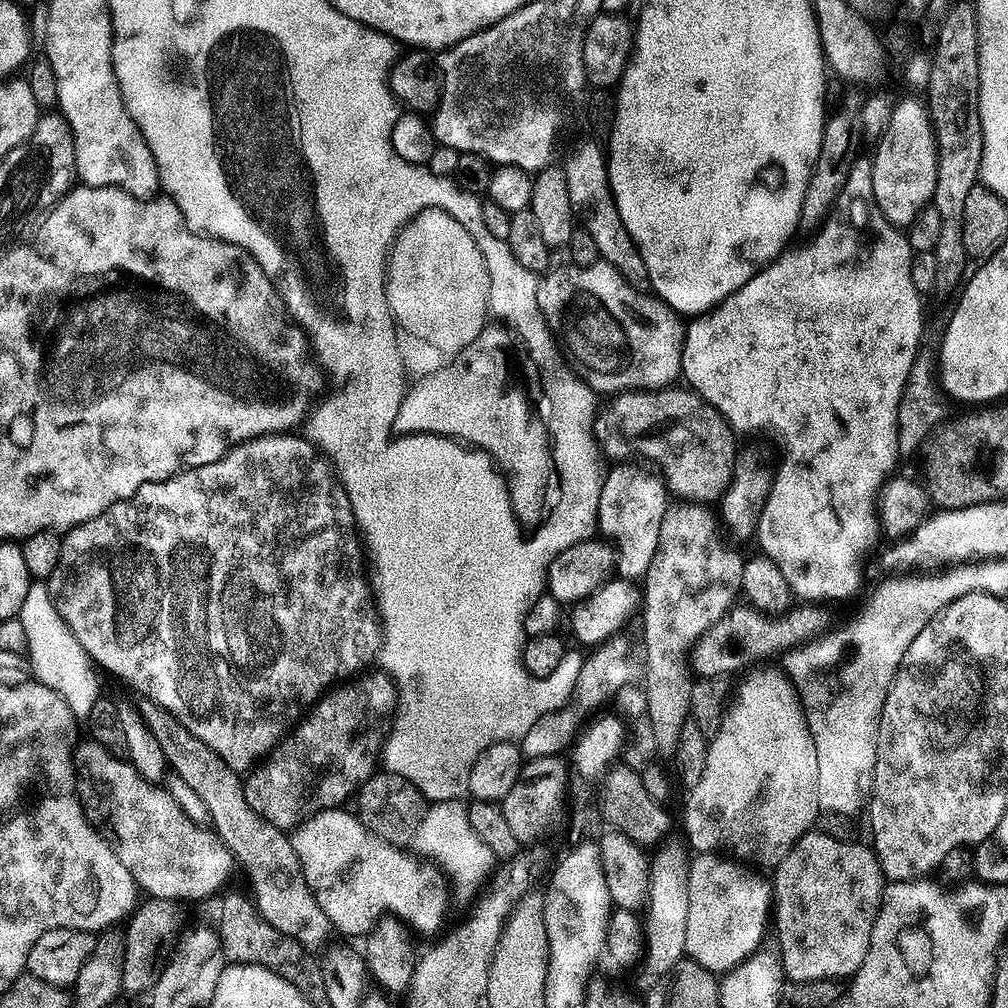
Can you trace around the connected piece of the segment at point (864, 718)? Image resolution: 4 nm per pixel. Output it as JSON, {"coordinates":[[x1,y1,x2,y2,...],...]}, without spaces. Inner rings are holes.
{"coordinates":[[988,562,983,567,976,564,956,566,943,574,916,574,896,578,900,580,888,580,877,586,876,593,872,596,872,605,853,624,838,632,829,631,811,644,784,653,783,675,791,681,796,695,800,697,804,717,818,750,818,802,824,812,852,816,859,808,861,811,865,807,866,794,872,791,872,771,876,768,876,735,880,733,882,706,894,682,898,666,906,650,910,650,910,642,918,638,921,630,941,608,951,604,959,596,971,592,995,593,1000,584,1000,572,994,565,995,563]]}

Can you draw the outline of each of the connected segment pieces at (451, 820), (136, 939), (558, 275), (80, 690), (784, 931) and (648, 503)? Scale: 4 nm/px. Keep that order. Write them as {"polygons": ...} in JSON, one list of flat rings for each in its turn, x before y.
{"polygons":[[[460,800,435,801,426,811,418,838,422,842,427,855,440,858,446,857,445,871,451,875,455,889,476,890,491,874,498,857,490,846,483,842,470,825,467,805]],[[149,897,132,913,126,924,128,929,124,932,124,950,121,955,121,986,125,993,129,992,132,996,139,992,148,994,158,982,178,940,176,931,180,928,179,907,181,905,175,900]],[[597,262,567,267,553,267,539,281,538,306,546,318,548,327,558,332,560,328,559,335,562,337,563,347,574,361,575,367,579,369,580,379,585,380,597,394,655,390,675,385,681,375,680,363,686,327,685,321,676,311,655,295,642,293,630,286,612,264]],[[33,582,30,590,26,590,26,602,22,602,18,618,26,630,26,655,32,665,33,677,61,696,77,721,87,721,90,710,94,710,94,702,102,698,100,678,96,674,98,670,86,654,82,642,78,642,70,626,66,626,60,609,56,607,53,589,47,583]],[[809,830,802,838,798,838,792,849,782,858,782,862,777,864,774,875,771,877,771,886,774,893,774,930,776,926,776,940,780,943,778,955,780,964,784,968,785,977,789,981,810,982,811,980,840,980,841,978,852,978,862,966,866,954,870,950,870,934,874,930,876,915,880,913,880,903,884,897,886,887,886,877,884,871,880,869,880,860,876,857,875,851,867,843,849,842,830,838,825,832,819,830]],[[626,462,617,463,603,477,602,498,598,498,598,532,614,549,614,568,623,579,639,581,656,558,662,520,670,503,663,479]]]}

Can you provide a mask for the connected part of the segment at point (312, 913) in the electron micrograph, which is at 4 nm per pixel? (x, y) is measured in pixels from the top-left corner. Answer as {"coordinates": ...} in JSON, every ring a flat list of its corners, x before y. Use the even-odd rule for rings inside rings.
{"coordinates":[[170,713,170,720,178,728,148,728,150,734,154,734,158,746,162,746,162,754,166,754,169,769,180,775,177,776,179,783,190,786,190,790,194,790,194,794,198,794,198,798,202,798,208,811,211,827,230,853,231,859,233,856,244,867,244,872,248,875,249,882,252,883,250,895,256,908,260,911,260,916,266,918,266,922,270,922,270,926,274,926,274,930,294,938,303,948,317,950,316,948,322,947,327,942,328,935,333,935,334,929,331,921,328,920,328,915,322,910,322,906,318,906,316,896,308,884,308,879,304,877,300,859,292,845,291,835,285,829,276,828,264,816,259,816,250,806,250,802,246,802,244,780,239,771,228,766,210,746,204,745,190,730,186,730,186,726,172,713]]}

